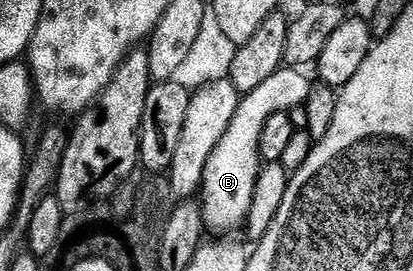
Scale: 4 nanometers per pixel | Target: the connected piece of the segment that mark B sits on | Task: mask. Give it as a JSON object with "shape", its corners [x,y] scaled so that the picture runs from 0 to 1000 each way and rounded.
{"shape":[[[688,240],[671,269],[661,269],[661,284],[646,288],[637,310],[622,314],[622,328],[596,339],[581,362],[574,417],[554,454],[554,476],[545,476],[545,506],[535,506],[525,550],[516,550],[516,579],[506,579],[496,609],[487,775],[492,830],[504,856],[569,852],[576,838],[581,849],[596,827],[632,613],[627,539],[634,480],[663,421],[700,413],[714,391],[741,384],[758,306],[734,273],[731,258]]]}

